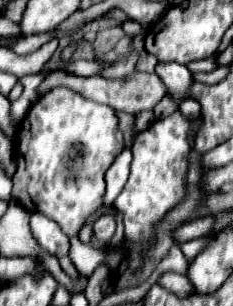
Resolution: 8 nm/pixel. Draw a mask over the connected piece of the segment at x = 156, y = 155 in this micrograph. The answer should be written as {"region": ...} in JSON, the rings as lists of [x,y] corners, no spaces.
{"region":[[[177,111],[167,119],[155,121],[147,131],[135,137],[135,143],[131,147],[133,161],[131,161],[129,181],[125,183],[125,187],[113,202],[115,209],[123,215],[125,237],[133,241],[141,241],[141,239],[147,241],[149,237],[153,237],[155,221],[159,221],[171,207],[175,207],[183,199],[187,155],[189,155],[187,131],[197,129],[199,123],[201,119],[189,123]]]}

